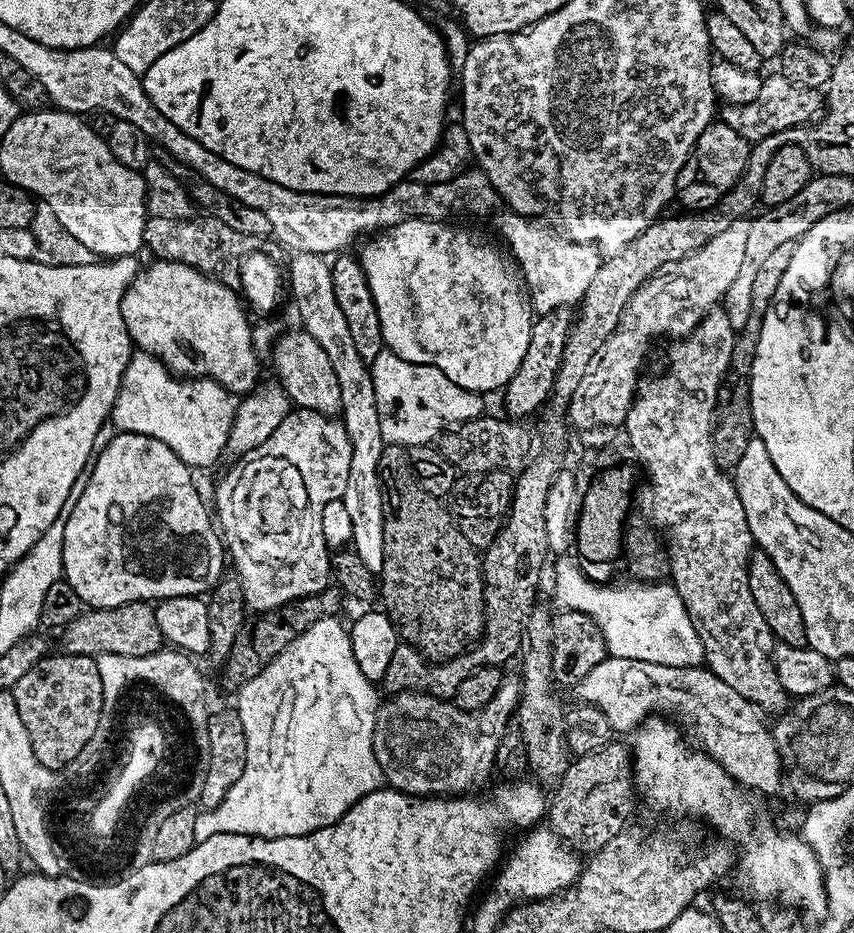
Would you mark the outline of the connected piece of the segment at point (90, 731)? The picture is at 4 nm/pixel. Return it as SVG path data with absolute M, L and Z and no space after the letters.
M69 652L43 656L10 691L38 762L55 773L67 769L85 749L86 742L94 738L102 716L102 674L98 674L95 659Z

